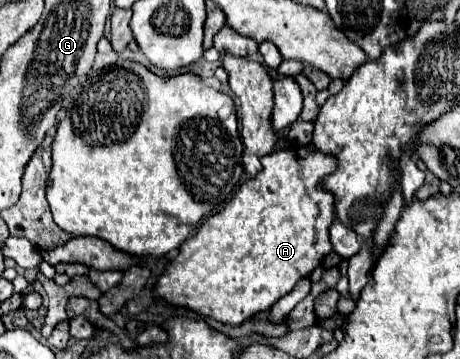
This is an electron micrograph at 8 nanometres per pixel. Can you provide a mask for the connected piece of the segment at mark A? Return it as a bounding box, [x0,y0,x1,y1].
[156,144,338,326]

